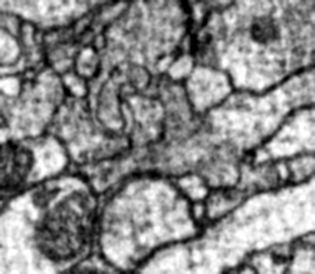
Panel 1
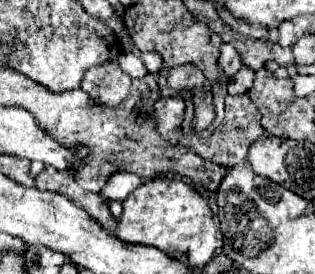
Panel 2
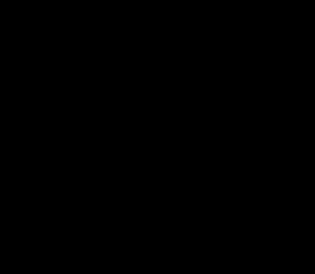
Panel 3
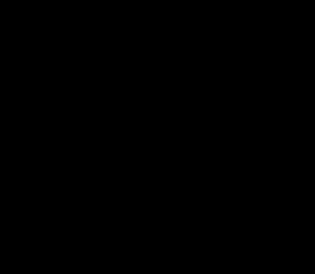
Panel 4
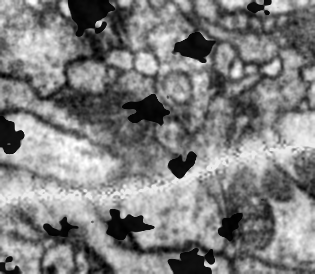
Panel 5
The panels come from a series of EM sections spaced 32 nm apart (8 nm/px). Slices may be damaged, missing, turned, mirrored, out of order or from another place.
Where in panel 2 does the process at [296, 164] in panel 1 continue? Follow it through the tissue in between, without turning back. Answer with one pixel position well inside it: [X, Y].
[18, 169]

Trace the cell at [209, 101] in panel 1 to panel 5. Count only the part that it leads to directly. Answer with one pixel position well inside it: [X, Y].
[91, 76]

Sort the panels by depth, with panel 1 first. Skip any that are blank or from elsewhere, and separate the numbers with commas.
1, 2, 5

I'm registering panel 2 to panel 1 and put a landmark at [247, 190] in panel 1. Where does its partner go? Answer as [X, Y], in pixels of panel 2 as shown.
[67, 190]

